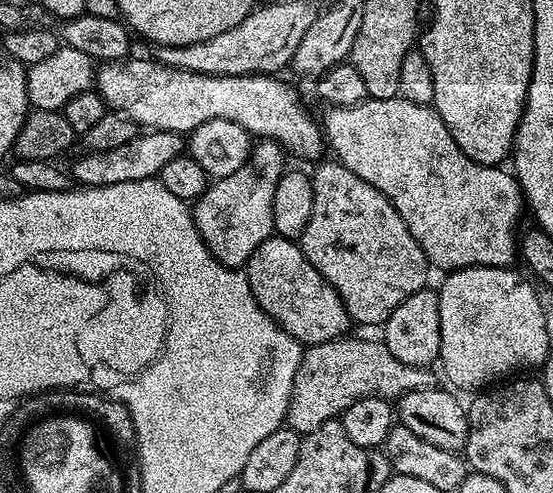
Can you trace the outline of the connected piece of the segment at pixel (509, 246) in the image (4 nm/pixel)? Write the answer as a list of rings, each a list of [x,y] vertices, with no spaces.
[[[367,98],[359,102],[356,106],[332,106],[324,109],[321,125],[323,128],[323,137],[326,145],[331,150],[337,161],[345,168],[349,168],[349,172],[353,172],[357,176],[361,176],[361,180],[365,180],[369,184],[373,184],[373,188],[377,188],[377,192],[381,192],[385,197],[395,205],[397,212],[401,216],[401,220],[405,220],[405,224],[409,228],[409,232],[413,232],[413,240],[417,240],[417,244],[421,244],[421,248],[425,252],[428,263],[432,267],[440,266],[443,272],[452,270],[464,270],[470,266],[505,266],[510,267],[511,262],[517,258],[517,231],[520,229],[519,217],[522,216],[523,210],[525,214],[525,199],[523,190],[519,186],[518,180],[515,179],[514,173],[503,171],[502,165],[486,166],[477,160],[473,160],[469,156],[465,156],[465,152],[461,152],[461,148],[457,148],[457,140],[453,140],[453,136],[449,132],[449,128],[445,128],[445,124],[441,120],[441,116],[431,106],[422,106],[421,104],[413,104],[404,98],[390,98],[389,100],[377,100],[376,98]]]

